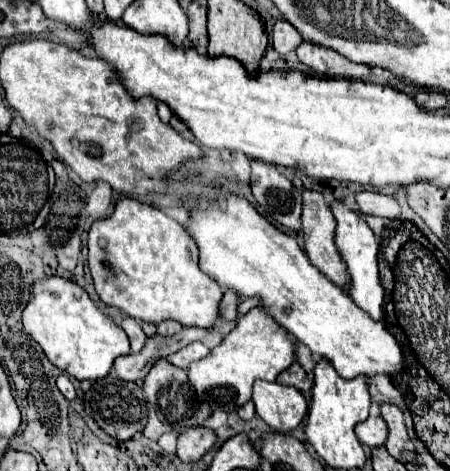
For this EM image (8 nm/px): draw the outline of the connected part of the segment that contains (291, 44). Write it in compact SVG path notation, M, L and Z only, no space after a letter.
M277 20L273 28L273 48L279 54L293 52L301 44L301 34L287 20Z

